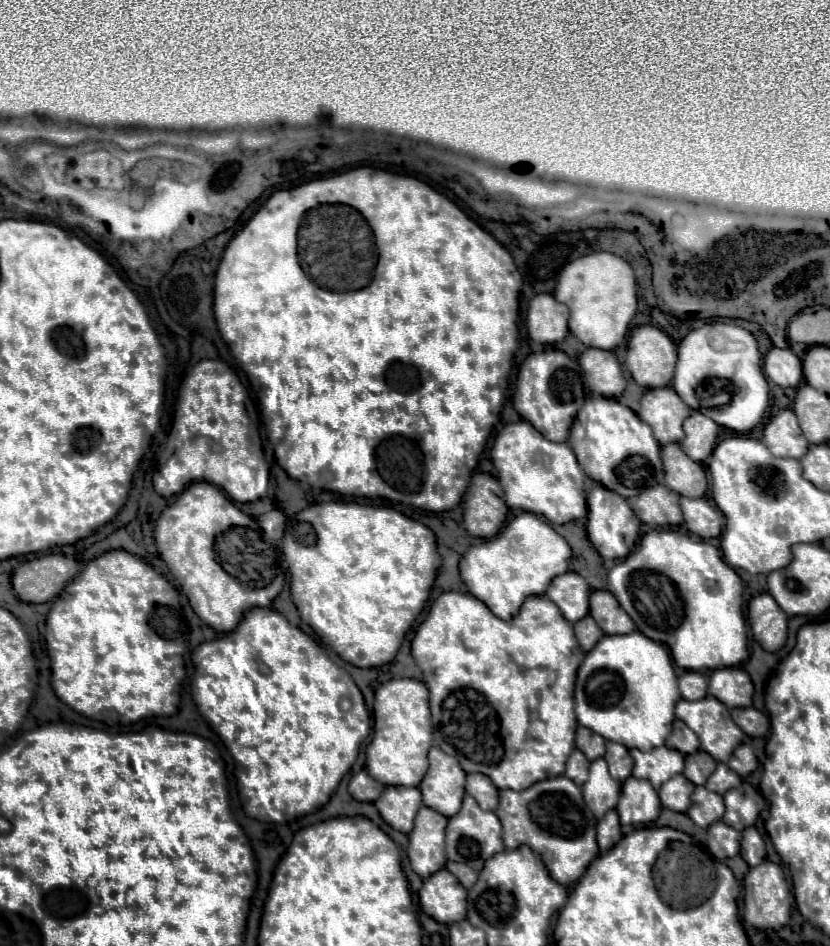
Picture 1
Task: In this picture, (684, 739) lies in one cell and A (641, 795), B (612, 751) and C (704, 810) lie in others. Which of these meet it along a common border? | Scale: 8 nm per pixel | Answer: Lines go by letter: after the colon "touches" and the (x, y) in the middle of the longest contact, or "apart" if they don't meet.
A: apart
B: apart
C: apart

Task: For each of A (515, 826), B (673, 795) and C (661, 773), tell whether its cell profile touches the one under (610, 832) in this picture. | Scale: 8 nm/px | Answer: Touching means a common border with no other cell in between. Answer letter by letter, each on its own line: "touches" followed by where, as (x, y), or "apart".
A: touches (596, 837)
B: apart
C: apart

